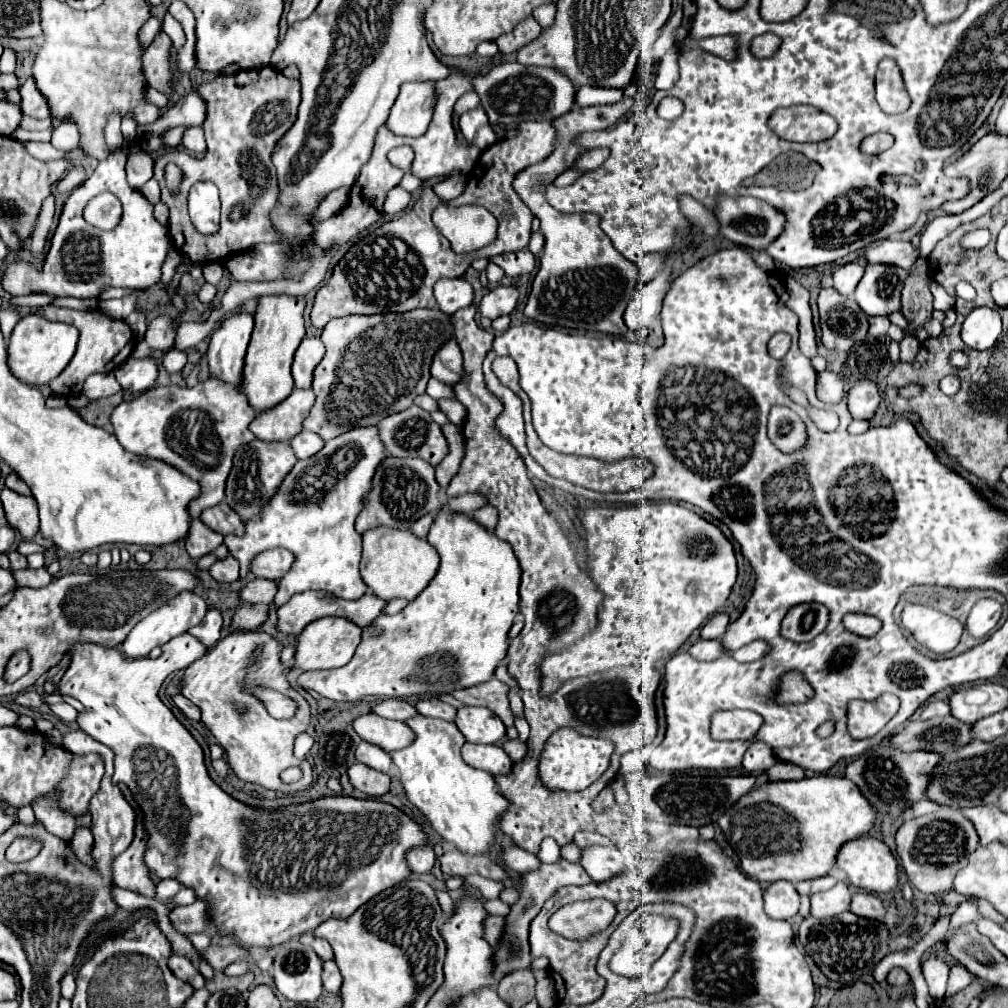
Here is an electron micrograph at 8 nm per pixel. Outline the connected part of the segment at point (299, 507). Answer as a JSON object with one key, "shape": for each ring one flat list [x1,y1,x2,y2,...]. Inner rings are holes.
{"shape":[[365,426,365,428,353,428,333,440,329,440,321,452,307,460,299,460,297,466,287,474,283,480,279,492,271,498,271,502,265,506,265,510,255,516,253,520,245,522,245,536,225,536,225,546,229,548,231,556,235,556,240,564,240,579,244,578,250,570,251,561,257,556,257,552,271,550,271,548,287,548,295,554,295,564,289,572,283,576,278,584,278,591,274,597,276,606,283,606,293,594,303,590,321,590,339,598,357,600,367,592,365,582,359,574,359,560,361,560,361,534,355,530,355,518,363,510,365,498,369,490,373,488,373,474,377,466,385,460,385,446,379,438,377,426],[317,490,321,494,321,500,309,500,319,498,313,494]]}

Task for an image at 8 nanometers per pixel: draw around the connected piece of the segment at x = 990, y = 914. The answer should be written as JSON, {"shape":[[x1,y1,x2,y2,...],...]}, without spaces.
{"shape":[[979,900,979,902,977,902,977,912,979,912,979,916,983,916,983,918,991,918,991,920,995,920,995,922,1005,922,1005,918,1003,918,997,910,993,910,993,908,989,906,989,902,985,902,985,900]]}

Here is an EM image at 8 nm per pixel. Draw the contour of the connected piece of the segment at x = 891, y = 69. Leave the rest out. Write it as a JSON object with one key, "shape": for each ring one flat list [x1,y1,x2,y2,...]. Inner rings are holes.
{"shape":[[889,58,879,62,875,94,881,110,887,114,899,114,910,107,911,100,904,87,901,70,896,62]]}

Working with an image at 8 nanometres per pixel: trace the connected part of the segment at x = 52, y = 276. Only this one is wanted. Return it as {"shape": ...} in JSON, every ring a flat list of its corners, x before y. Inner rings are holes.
{"shape":[[117,150,101,160,79,188,63,204,59,224,51,238,51,248,45,256,43,268,37,270,25,260,9,262,3,276,1,288,9,294,51,294,51,296,77,296,77,298,97,298,107,288,131,288,144,290,150,282,159,282,161,264,171,246,171,236,167,226,161,226,153,216,153,204,125,180,125,160,127,156],[99,192,113,192,123,204,123,216,117,228,105,232,85,222,83,208]]}

